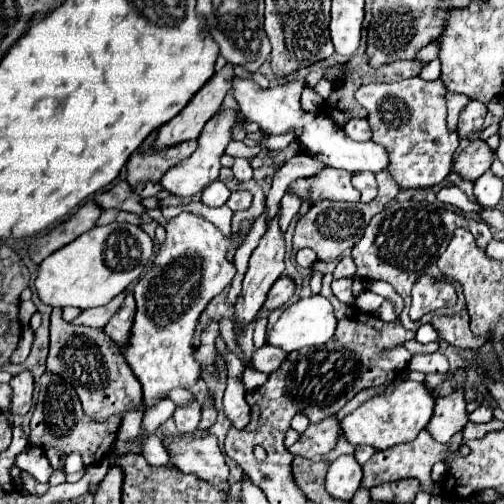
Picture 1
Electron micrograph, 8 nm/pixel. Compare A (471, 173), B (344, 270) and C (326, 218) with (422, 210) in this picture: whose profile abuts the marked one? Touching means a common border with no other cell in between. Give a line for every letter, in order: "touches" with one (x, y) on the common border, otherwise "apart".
A: apart
B: touches (354, 261)
C: touches (368, 224)

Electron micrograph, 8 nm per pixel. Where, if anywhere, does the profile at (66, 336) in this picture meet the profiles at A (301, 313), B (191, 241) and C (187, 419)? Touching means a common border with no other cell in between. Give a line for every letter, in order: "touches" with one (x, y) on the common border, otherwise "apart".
A: apart
B: touches (133, 373)
C: apart

